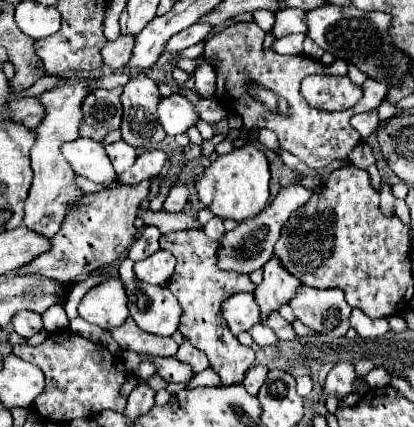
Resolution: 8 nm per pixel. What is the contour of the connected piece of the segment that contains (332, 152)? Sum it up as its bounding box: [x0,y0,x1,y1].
[203,22,387,172]

